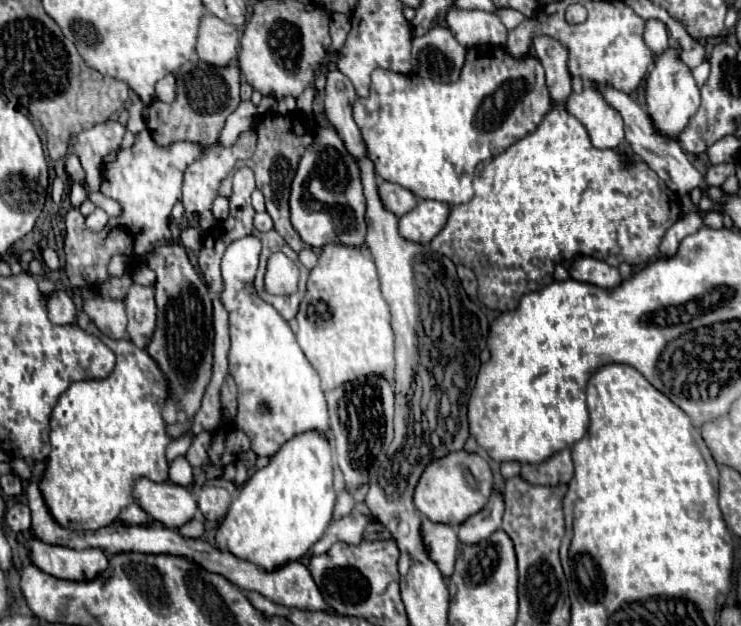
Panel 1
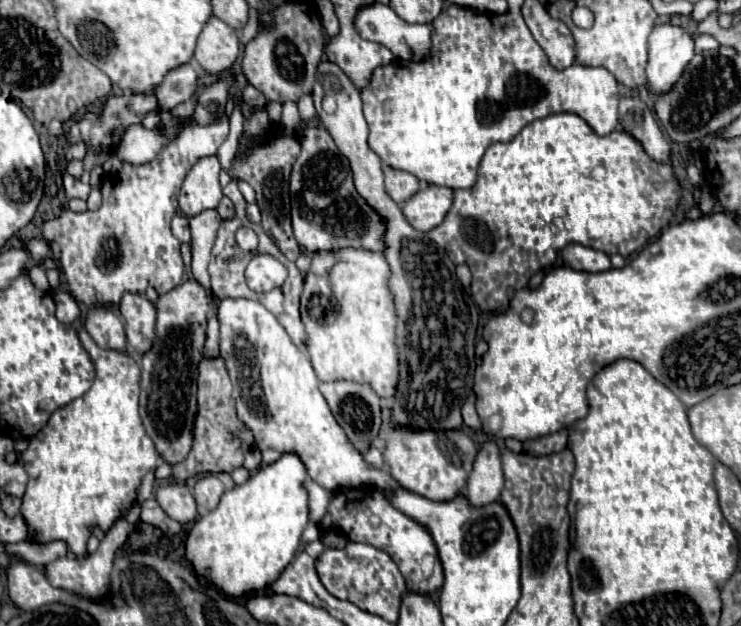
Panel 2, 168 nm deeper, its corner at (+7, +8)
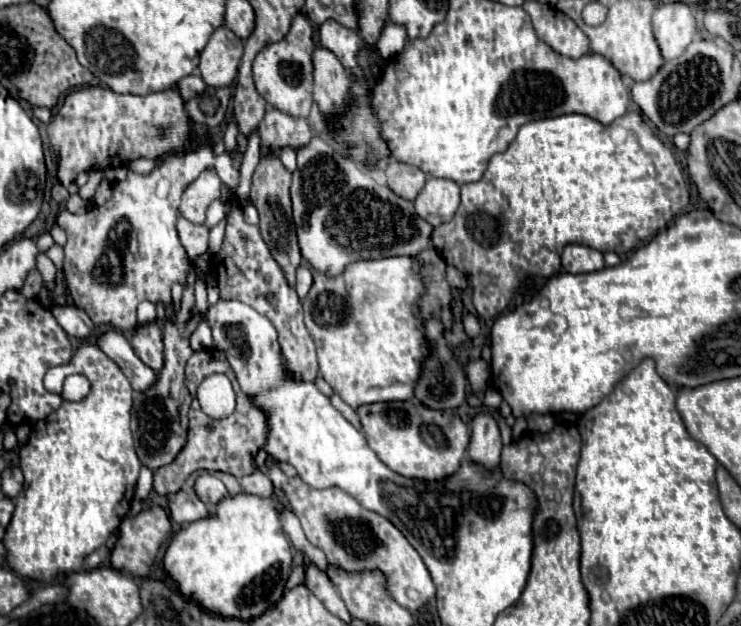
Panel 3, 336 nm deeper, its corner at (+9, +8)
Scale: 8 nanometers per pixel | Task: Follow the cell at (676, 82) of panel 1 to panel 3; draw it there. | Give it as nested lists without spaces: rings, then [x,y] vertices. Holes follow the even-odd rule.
[[[662,4],[652,16],[652,30],[664,62],[676,60],[696,36],[696,20],[686,4]]]

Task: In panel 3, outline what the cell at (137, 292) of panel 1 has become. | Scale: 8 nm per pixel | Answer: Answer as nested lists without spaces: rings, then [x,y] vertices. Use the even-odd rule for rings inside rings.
[[[152,320],[152,322],[146,322],[146,324],[140,324],[132,338],[130,338],[130,344],[136,352],[136,356],[148,364],[152,370],[160,370],[162,368],[162,330],[160,326]]]

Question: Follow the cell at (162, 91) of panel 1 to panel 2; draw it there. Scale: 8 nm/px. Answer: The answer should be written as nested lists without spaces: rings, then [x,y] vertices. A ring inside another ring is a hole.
[[[190,64],[170,70],[162,80],[162,84],[154,90],[154,94],[158,96],[160,108],[172,110],[174,106],[190,100],[198,90],[198,78],[200,78],[198,72]]]

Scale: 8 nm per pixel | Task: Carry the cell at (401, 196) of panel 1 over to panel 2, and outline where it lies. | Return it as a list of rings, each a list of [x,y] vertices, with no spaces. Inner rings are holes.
[[[384,166],[384,176],[386,176],[386,192],[398,206],[402,206],[420,188],[420,180],[410,172]]]

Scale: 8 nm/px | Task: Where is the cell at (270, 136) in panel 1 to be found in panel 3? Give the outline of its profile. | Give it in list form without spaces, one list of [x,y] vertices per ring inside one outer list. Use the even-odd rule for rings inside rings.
[[[278,154],[262,156],[262,160],[258,162],[258,166],[254,170],[254,176],[252,176],[250,202],[256,206],[256,210],[260,214],[260,224],[258,226],[260,226],[264,242],[268,244],[274,260],[284,270],[288,282],[294,286],[294,272],[300,266],[302,256],[300,256],[300,248],[298,248],[298,242],[296,242],[294,222],[292,222],[292,206],[290,206],[290,192],[288,192],[290,178],[292,178],[292,174],[284,168]]]

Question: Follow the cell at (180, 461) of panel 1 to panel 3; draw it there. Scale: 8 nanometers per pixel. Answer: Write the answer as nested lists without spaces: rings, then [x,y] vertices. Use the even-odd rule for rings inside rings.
[[[144,466],[142,472],[140,472],[140,478],[136,482],[136,498],[138,500],[144,500],[150,494],[150,490],[152,490],[152,478],[154,478],[154,472]]]

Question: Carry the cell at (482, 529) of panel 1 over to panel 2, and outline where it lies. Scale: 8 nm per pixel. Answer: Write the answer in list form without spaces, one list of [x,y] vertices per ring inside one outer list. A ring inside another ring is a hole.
[[[484,442],[476,454],[466,484],[466,498],[474,506],[486,506],[500,498],[504,484],[500,450],[496,442]]]

